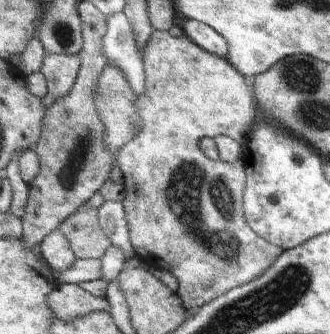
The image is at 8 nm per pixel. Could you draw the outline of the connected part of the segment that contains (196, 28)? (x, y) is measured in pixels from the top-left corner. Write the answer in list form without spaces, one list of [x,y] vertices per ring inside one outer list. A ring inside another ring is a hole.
[[[187,19],[183,23],[184,35],[210,54],[226,58],[228,54],[227,40],[209,25],[199,20]]]

